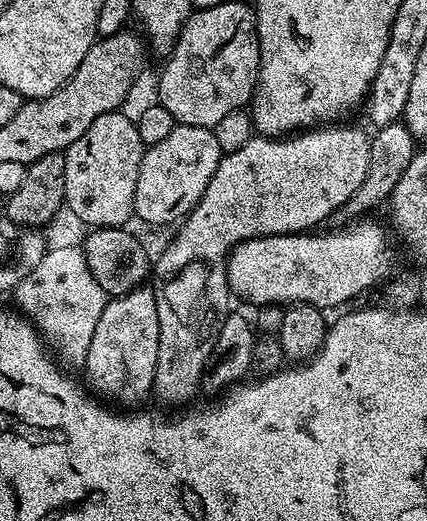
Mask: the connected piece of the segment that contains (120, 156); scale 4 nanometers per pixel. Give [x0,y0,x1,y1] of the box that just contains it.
[63,111,145,229]

